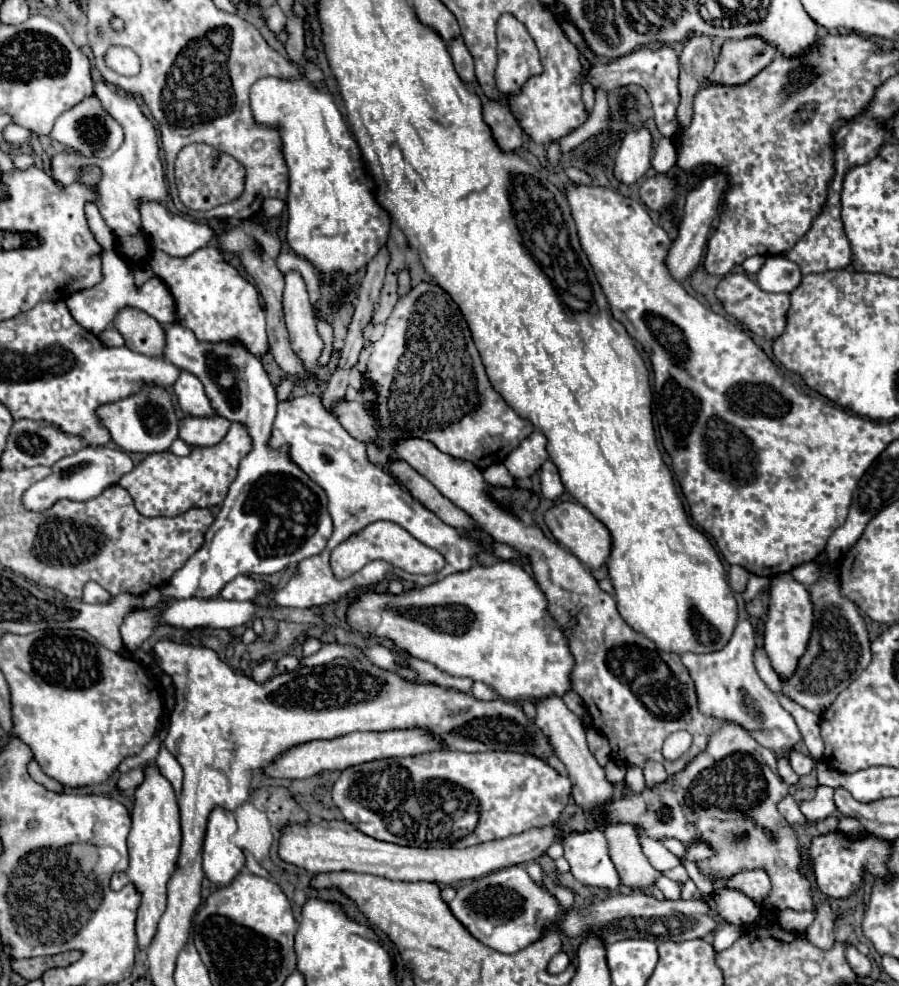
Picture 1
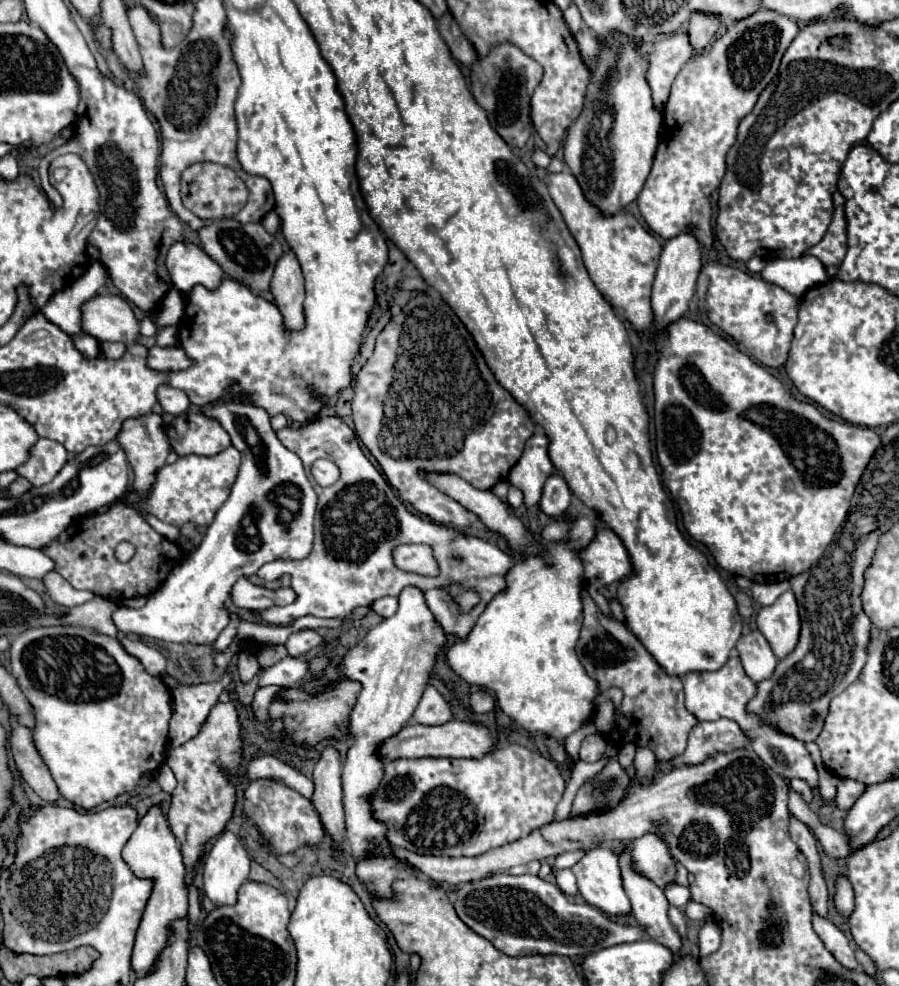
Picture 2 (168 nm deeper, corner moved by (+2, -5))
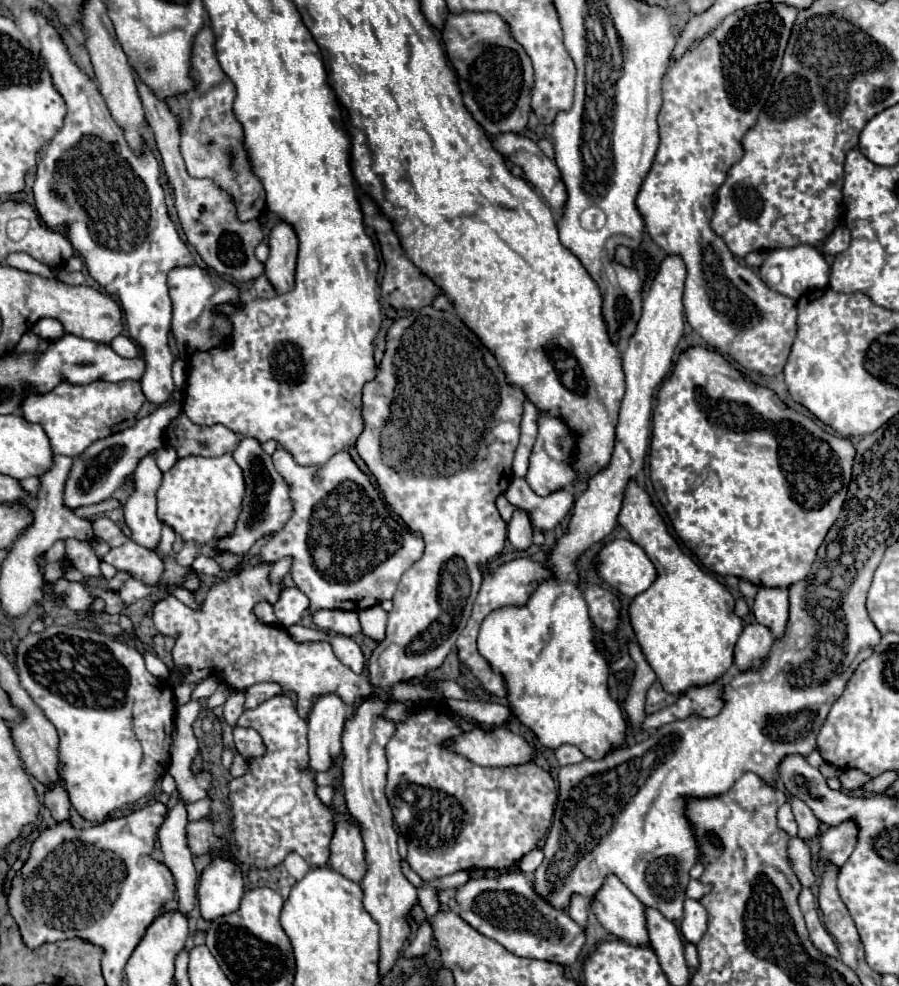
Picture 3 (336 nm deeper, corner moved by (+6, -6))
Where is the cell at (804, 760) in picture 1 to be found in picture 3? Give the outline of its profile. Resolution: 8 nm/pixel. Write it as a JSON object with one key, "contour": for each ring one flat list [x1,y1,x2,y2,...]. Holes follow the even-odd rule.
{"contour":[[792,797,790,805,792,805,792,811,794,811,796,823,798,823,798,837,800,839,808,839,808,837,816,835,818,819,814,817,812,809,802,799,798,799,798,797]]}

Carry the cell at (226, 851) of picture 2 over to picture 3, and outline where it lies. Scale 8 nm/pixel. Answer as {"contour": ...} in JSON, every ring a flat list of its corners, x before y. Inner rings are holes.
{"contour":[[216,857,204,867,198,885,198,901,204,919,216,919,234,913,244,895,244,877,240,865,228,857]]}

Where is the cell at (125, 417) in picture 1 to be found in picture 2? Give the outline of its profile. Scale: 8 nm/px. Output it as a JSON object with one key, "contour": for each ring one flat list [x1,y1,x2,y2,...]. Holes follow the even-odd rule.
{"contour":[[146,414,144,418,130,418,122,426,118,434,118,442,122,444,128,462,134,470,134,492,140,496,140,500,146,500,148,492,152,490,152,484,156,482,156,472,166,464,166,456,170,454,164,422,158,414]]}

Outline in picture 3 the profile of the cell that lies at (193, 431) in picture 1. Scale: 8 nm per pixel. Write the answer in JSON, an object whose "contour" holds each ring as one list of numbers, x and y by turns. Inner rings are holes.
{"contour":[[180,413,164,431,164,445,176,449,178,457,202,455,202,457,220,457,224,453,232,453,238,445,240,437,224,425,202,427,192,421,184,413]]}

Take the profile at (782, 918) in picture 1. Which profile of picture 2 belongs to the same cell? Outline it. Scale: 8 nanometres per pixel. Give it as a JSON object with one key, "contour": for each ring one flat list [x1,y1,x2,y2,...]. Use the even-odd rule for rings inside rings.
{"contour":[[816,916,812,918,812,926,816,926,816,934,820,936,820,940,826,944,826,948,832,952,832,956,846,968,856,968,858,962,856,962,856,956,854,956,854,950,848,942,848,938,824,916]]}

